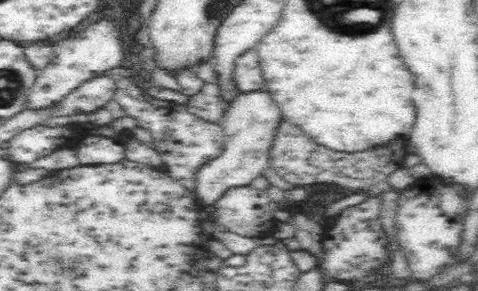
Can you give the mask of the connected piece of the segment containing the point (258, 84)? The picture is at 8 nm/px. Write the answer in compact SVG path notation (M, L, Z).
M253 49L245 51L235 59L235 67L233 67L230 77L234 83L234 91L238 95L265 90L263 78L260 77L259 66L255 63L255 51Z

